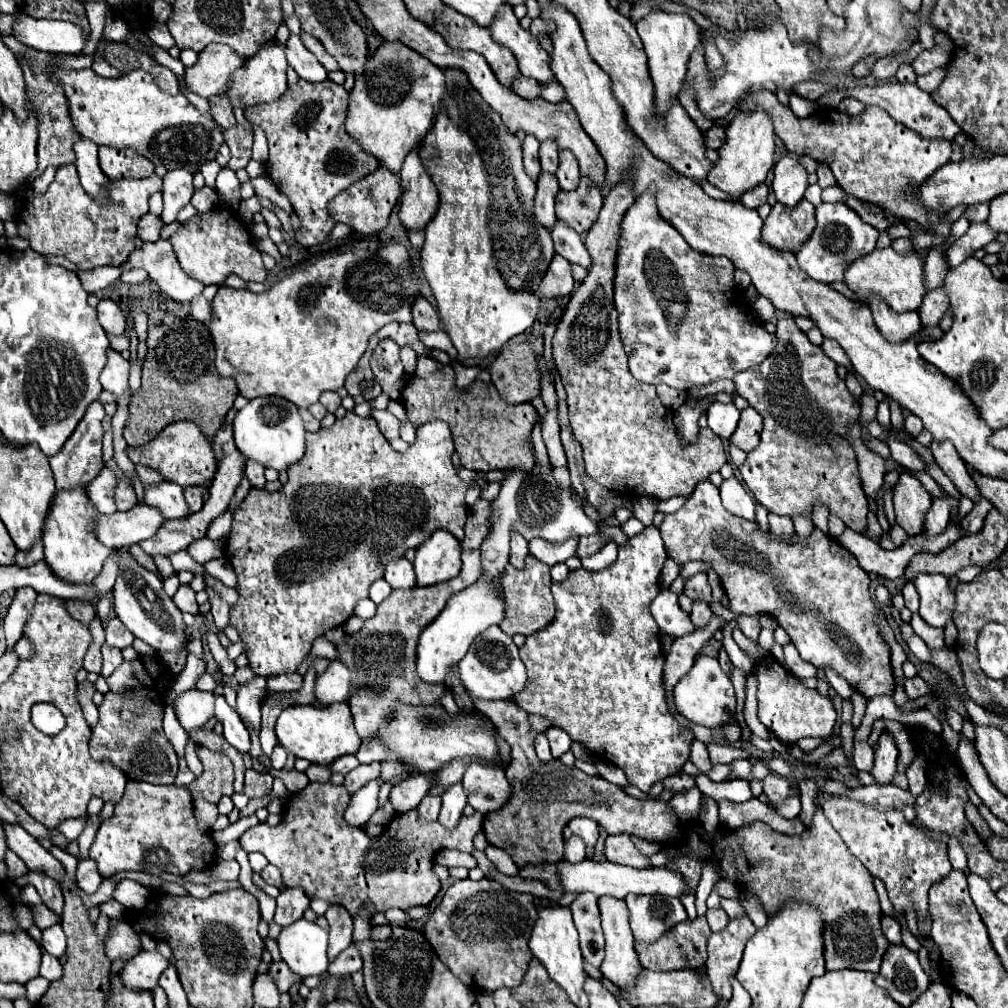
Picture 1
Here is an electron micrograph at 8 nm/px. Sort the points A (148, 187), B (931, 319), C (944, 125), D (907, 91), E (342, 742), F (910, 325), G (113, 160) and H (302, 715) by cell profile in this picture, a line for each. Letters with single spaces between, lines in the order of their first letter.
A
B
C D
E H
F
G

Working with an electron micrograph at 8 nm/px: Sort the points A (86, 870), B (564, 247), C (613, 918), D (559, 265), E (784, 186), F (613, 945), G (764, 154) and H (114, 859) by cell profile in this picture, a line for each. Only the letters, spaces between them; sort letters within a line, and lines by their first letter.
A
B
C F
D
E
G
H

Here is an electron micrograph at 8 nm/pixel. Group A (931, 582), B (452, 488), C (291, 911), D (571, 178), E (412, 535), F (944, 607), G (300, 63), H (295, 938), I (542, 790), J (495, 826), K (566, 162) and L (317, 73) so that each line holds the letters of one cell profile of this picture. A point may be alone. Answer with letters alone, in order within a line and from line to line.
A F
B E
C
D K
G L
H
I J

